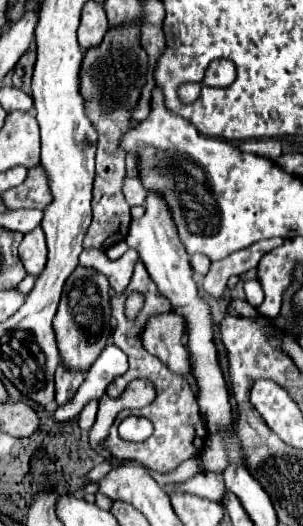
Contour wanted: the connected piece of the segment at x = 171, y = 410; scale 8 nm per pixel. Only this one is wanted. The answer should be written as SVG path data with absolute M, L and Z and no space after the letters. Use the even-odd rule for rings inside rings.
M137 262L135 274L133 274L131 284L127 286L127 290L125 290L121 296L113 296L113 316L115 316L115 320L117 320L117 328L115 328L115 332L113 332L113 340L115 340L115 346L119 346L119 348L127 354L127 358L129 358L129 370L127 370L123 376L115 378L115 380L107 386L107 394L109 394L109 396L119 396L121 390L125 390L125 386L127 386L131 380L135 380L135 378L147 378L147 380L151 380L151 382L155 384L155 388L157 388L157 398L155 398L149 406L145 406L145 408L141 408L141 410L123 410L123 412L119 412L117 418L115 418L115 422L113 422L113 426L111 426L111 430L109 430L109 436L101 442L101 446L103 446L105 450L109 450L113 458L119 458L119 460L123 460L123 458L135 458L135 460L141 460L143 464L147 464L147 466L149 466L151 470L155 470L155 472L169 472L169 470L173 470L175 466L179 466L183 460L197 456L197 454L201 452L201 446L195 442L195 438L197 438L197 428L203 428L199 416L191 420L191 412L199 412L199 408L197 408L195 394L193 394L189 382L187 382L181 374L171 372L159 358L147 354L145 348L143 348L141 342L139 342L139 330L143 328L145 320L147 320L149 316L153 316L153 314L161 314L161 312L167 312L167 310L171 310L171 304L167 302L165 296L159 294L157 286L155 286L155 282L151 280L151 276L147 274L143 262ZM131 292L139 292L139 294L145 296L143 308L139 310L139 314L137 314L133 320L129 320L129 318L125 316L125 300L127 300L127 296L129 296ZM133 414L151 420L153 426L155 426L155 432L151 434L151 438L147 438L145 442L139 442L139 444L125 442L125 440L121 440L119 434L117 434L117 424L121 424L121 420L125 420L127 416L133 416Z

